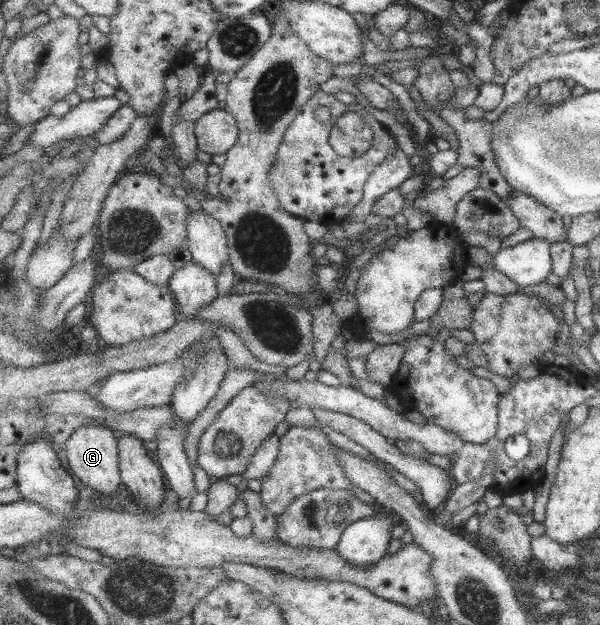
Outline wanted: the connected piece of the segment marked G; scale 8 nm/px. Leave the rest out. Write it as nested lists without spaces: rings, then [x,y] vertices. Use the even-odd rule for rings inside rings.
[[[94,422],[90,425],[80,426],[67,443],[71,470],[84,486],[98,490],[104,495],[112,494],[118,486],[123,485],[121,455],[118,446],[118,433],[108,429],[106,425]]]

